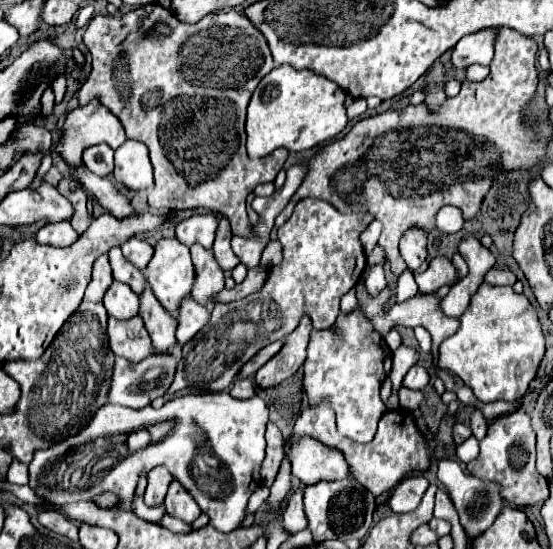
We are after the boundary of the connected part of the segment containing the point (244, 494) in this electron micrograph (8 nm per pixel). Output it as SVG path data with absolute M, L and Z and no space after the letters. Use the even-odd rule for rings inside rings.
M209 392L209 394L185 394L175 396L169 402L165 402L163 408L155 410L153 406L145 406L141 410L123 408L115 404L107 404L97 410L97 416L89 422L87 428L83 428L77 436L71 436L63 440L61 444L55 444L53 448L45 452L37 452L33 462L29 464L29 486L41 492L53 508L65 506L77 500L91 500L95 494L111 490L119 496L119 506L123 510L131 510L131 498L137 488L137 478L141 474L147 474L157 464L167 466L171 476L177 476L185 488L189 488L191 496L201 506L203 514L209 516L209 524L215 526L219 532L231 532L241 526L245 520L245 510L249 496L255 492L255 488L261 486L261 462L265 458L265 426L269 422L269 410L267 404L253 396L249 400L237 400L227 392ZM161 420L173 420L173 432L167 434L161 442L149 444L143 450L137 450L135 454L123 458L113 470L109 470L99 482L95 482L89 490L57 490L53 492L47 484L41 482L41 474L45 466L55 464L63 454L71 452L73 448L93 442L99 436L113 436L113 434L131 434L137 428L151 426Z

